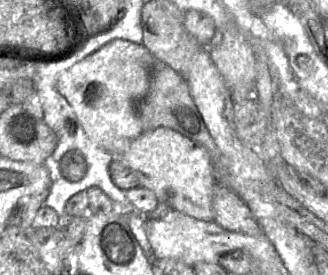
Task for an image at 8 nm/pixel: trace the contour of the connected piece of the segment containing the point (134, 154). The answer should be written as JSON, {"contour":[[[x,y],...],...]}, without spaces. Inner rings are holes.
{"contour":[[[158,127],[158,128],[150,130],[150,131],[142,132],[141,135],[139,135],[131,143],[130,147],[127,149],[127,151],[124,154],[117,155],[116,157],[121,157],[123,160],[126,161],[126,163],[129,165],[129,167],[137,173],[137,175],[140,179],[140,186],[153,191],[156,194],[159,202],[165,202],[165,203],[169,204],[172,208],[174,208],[176,211],[188,214],[196,219],[205,220],[205,221],[213,221],[213,219],[214,219],[213,195],[214,195],[214,189],[217,185],[217,181],[214,177],[213,168],[212,168],[212,164],[211,164],[211,160],[210,160],[210,155],[205,148],[198,145],[190,138],[188,138],[188,137],[184,136],[183,134],[181,134],[175,130],[172,130],[170,128]]]}

